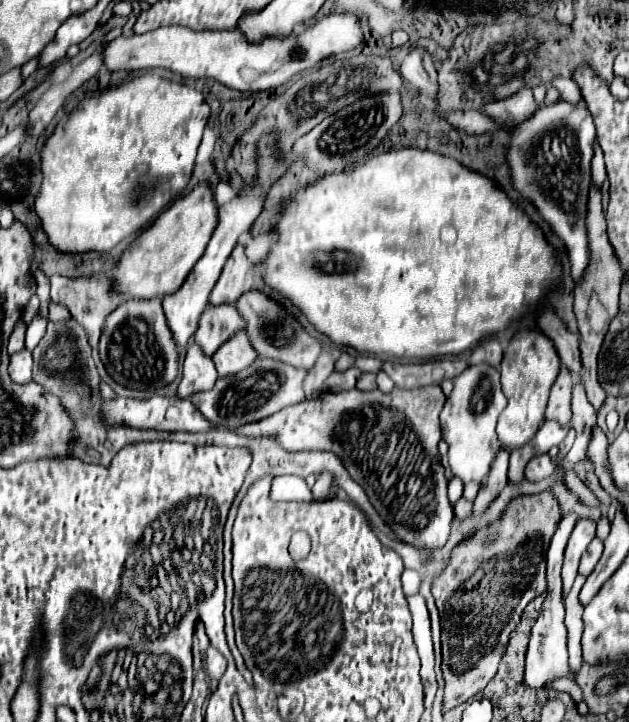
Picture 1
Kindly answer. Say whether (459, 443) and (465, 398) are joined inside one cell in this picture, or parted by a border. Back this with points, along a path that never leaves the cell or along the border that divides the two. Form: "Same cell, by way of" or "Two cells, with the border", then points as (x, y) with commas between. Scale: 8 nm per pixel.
Same cell, by way of (465, 421)

